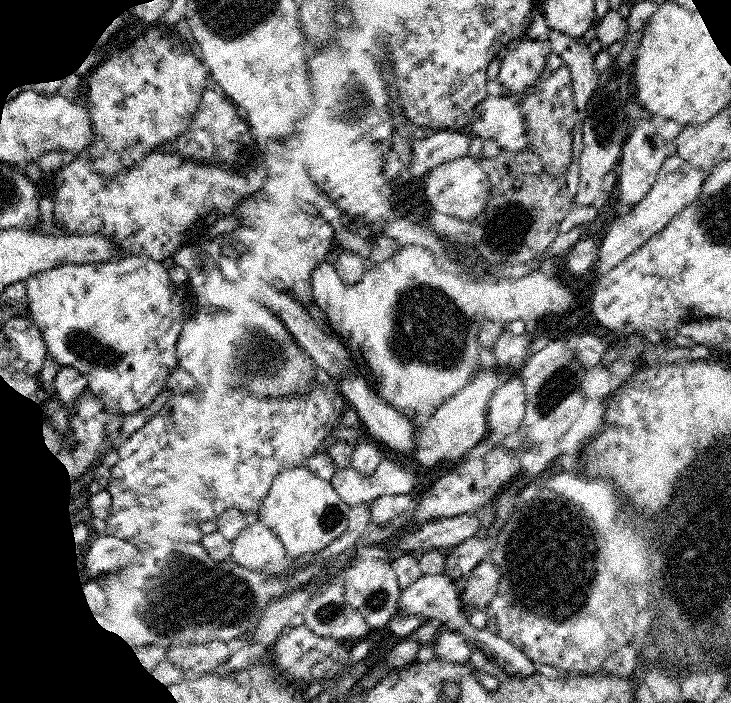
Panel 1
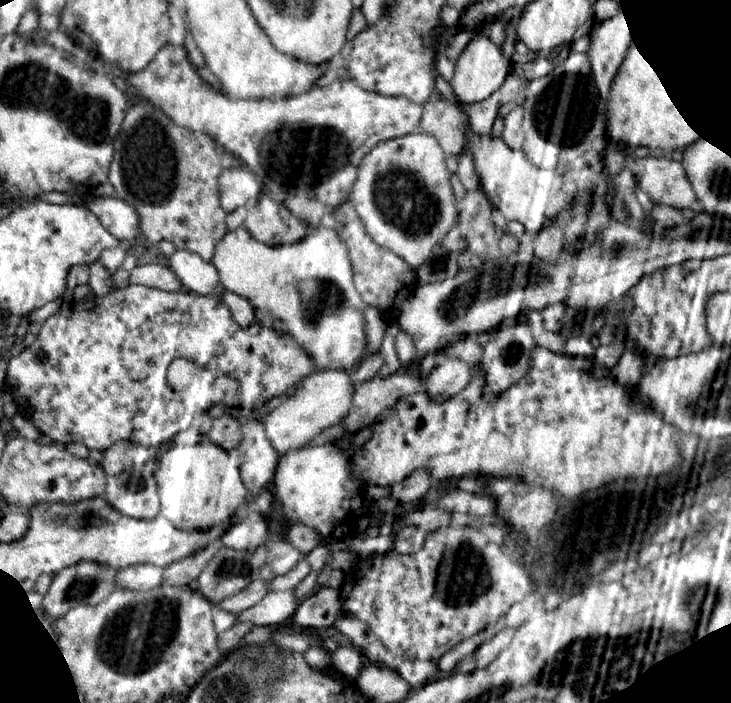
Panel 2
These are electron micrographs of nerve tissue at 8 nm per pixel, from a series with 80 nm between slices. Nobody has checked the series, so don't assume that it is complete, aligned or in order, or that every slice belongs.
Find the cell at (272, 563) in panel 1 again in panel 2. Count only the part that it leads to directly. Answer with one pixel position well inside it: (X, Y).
(135, 492)

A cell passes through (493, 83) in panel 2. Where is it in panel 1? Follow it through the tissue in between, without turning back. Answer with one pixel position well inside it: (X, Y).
(519, 69)

